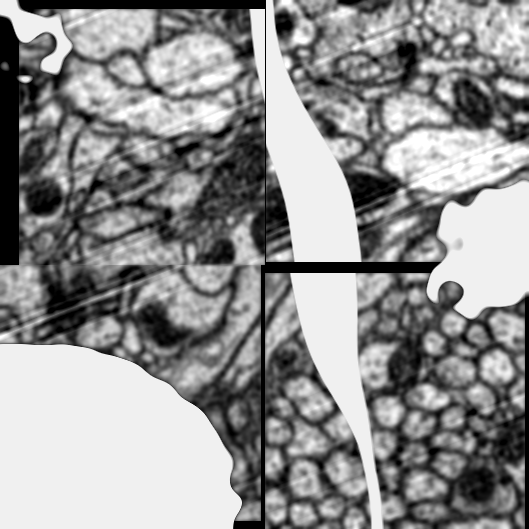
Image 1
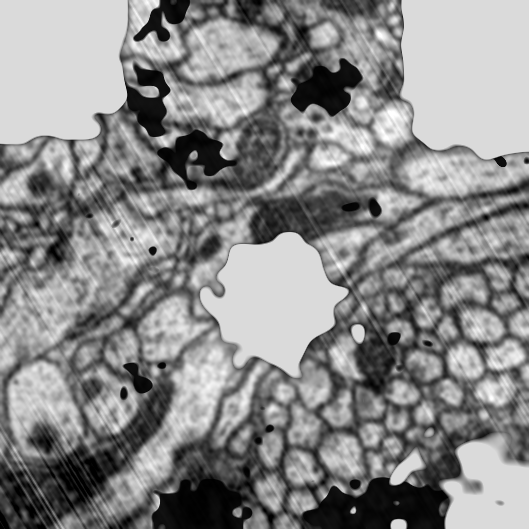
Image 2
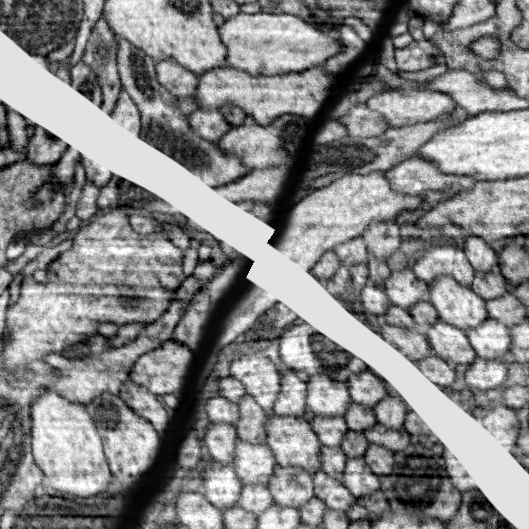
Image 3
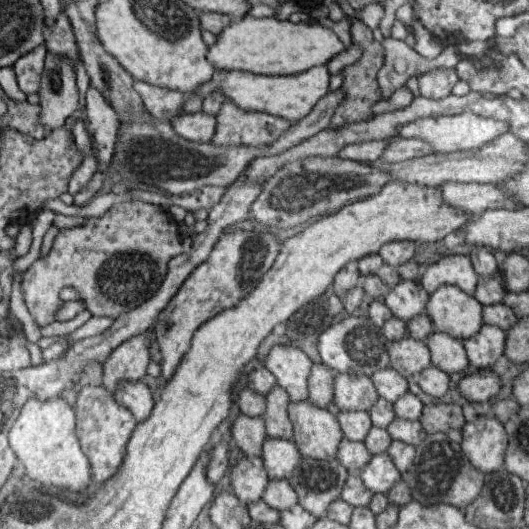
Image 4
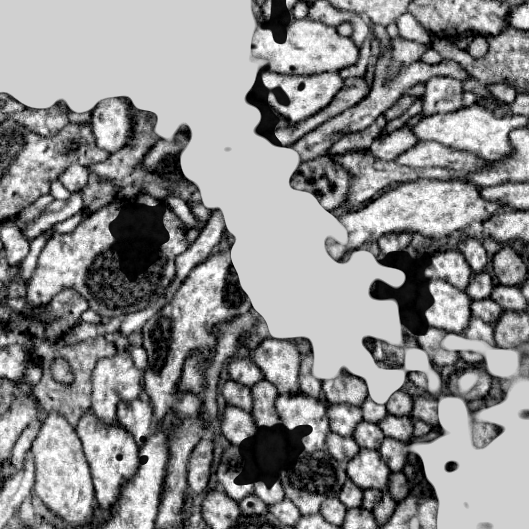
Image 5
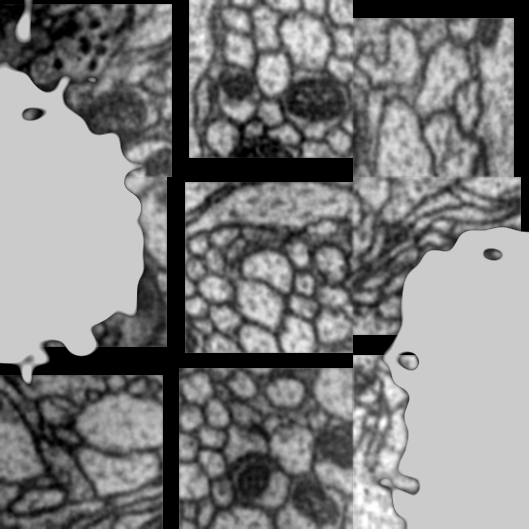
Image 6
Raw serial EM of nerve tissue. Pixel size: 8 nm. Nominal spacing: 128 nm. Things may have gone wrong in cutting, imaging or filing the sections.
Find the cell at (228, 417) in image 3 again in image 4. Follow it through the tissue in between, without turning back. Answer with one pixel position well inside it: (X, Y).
(254, 405)

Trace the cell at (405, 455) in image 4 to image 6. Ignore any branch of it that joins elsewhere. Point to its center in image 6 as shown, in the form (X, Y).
(212, 461)

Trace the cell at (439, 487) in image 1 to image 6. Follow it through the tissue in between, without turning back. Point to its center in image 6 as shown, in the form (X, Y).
(186, 481)

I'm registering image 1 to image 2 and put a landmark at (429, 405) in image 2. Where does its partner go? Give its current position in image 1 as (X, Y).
(451, 407)

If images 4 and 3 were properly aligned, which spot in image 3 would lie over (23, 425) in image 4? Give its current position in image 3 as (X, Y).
(44, 446)

